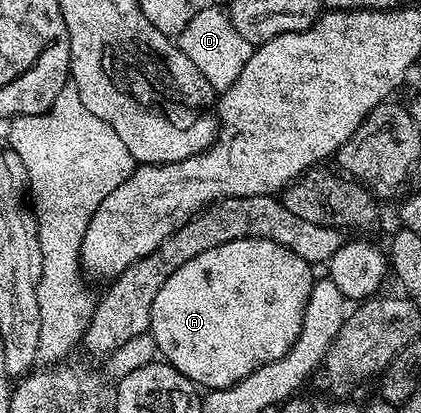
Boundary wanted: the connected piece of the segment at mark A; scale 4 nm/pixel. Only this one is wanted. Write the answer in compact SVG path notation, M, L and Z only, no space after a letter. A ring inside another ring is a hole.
M258 238L231 240L231 244L219 244L219 248L199 252L199 256L195 256L195 260L187 260L187 264L183 264L183 268L171 272L171 276L167 276L167 284L163 284L163 288L159 288L159 296L155 296L155 304L151 304L148 333L153 335L158 355L168 365L174 366L182 376L190 378L198 387L209 390L222 390L224 386L234 386L235 383L246 378L251 372L255 372L263 364L271 364L275 360L279 360L294 346L301 331L307 300L315 281L315 274L309 271L308 264L306 259L295 256L295 252L291 252L287 247L275 244L271 240L259 240Z

